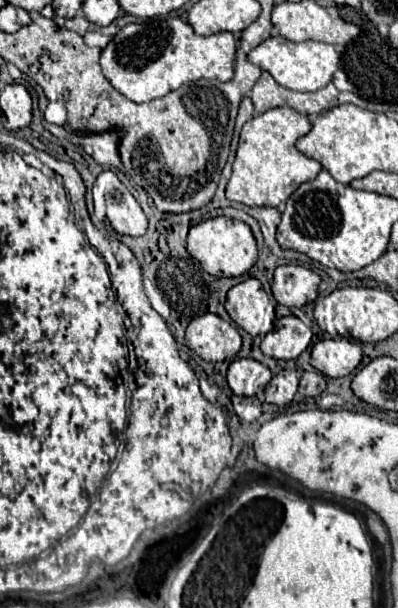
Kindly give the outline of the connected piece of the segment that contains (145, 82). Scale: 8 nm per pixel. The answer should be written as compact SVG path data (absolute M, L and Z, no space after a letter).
M158 17L122 27L102 49L100 65L110 85L134 103L152 101L196 79L230 81L234 77L236 39L228 31L216 35L196 35L180 17Z

